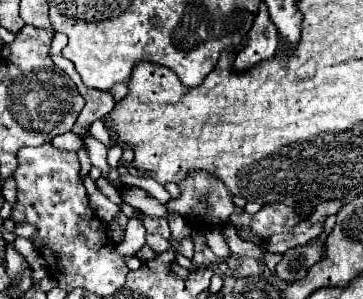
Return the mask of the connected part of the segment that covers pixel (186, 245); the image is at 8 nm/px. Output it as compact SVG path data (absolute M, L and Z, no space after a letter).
M188 236L182 238L182 240L176 240L176 238L170 238L170 240L172 240L172 246L178 248L178 252L180 252L182 256L192 258L192 254L194 254L194 246L192 246L192 240L190 240Z

